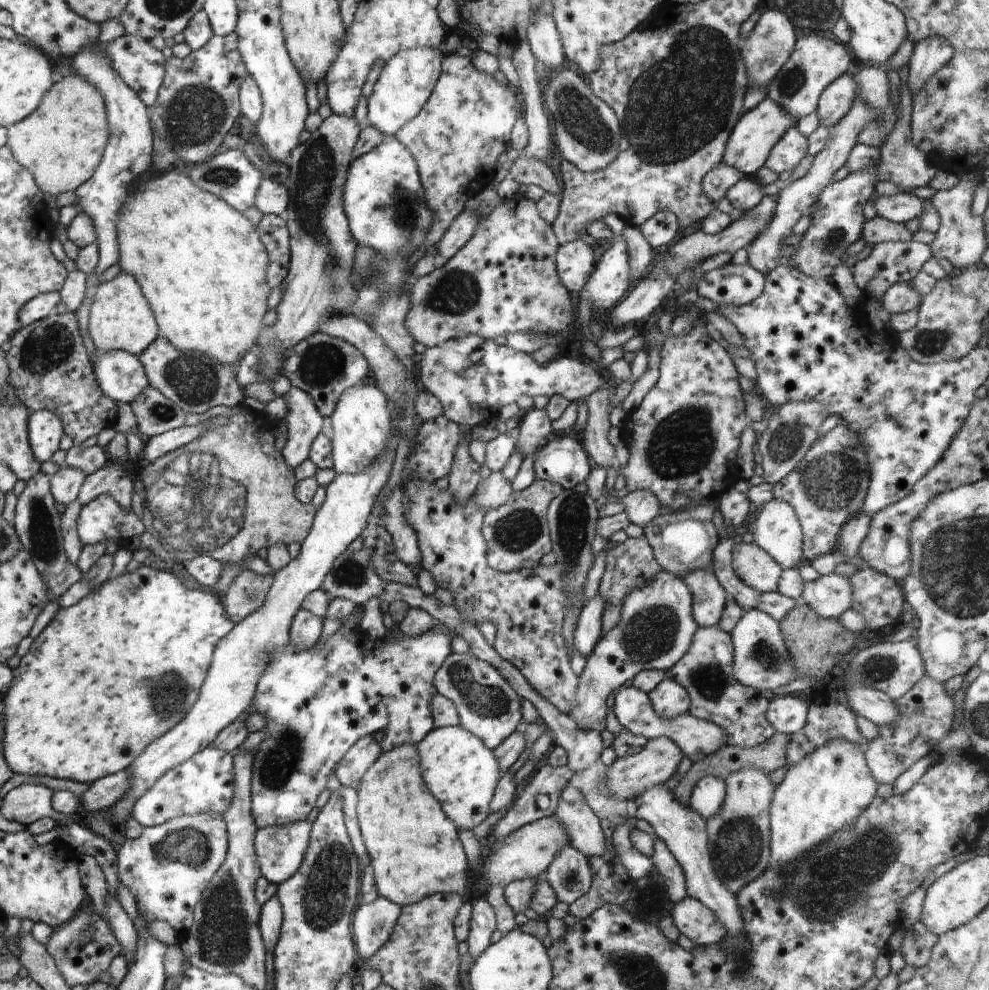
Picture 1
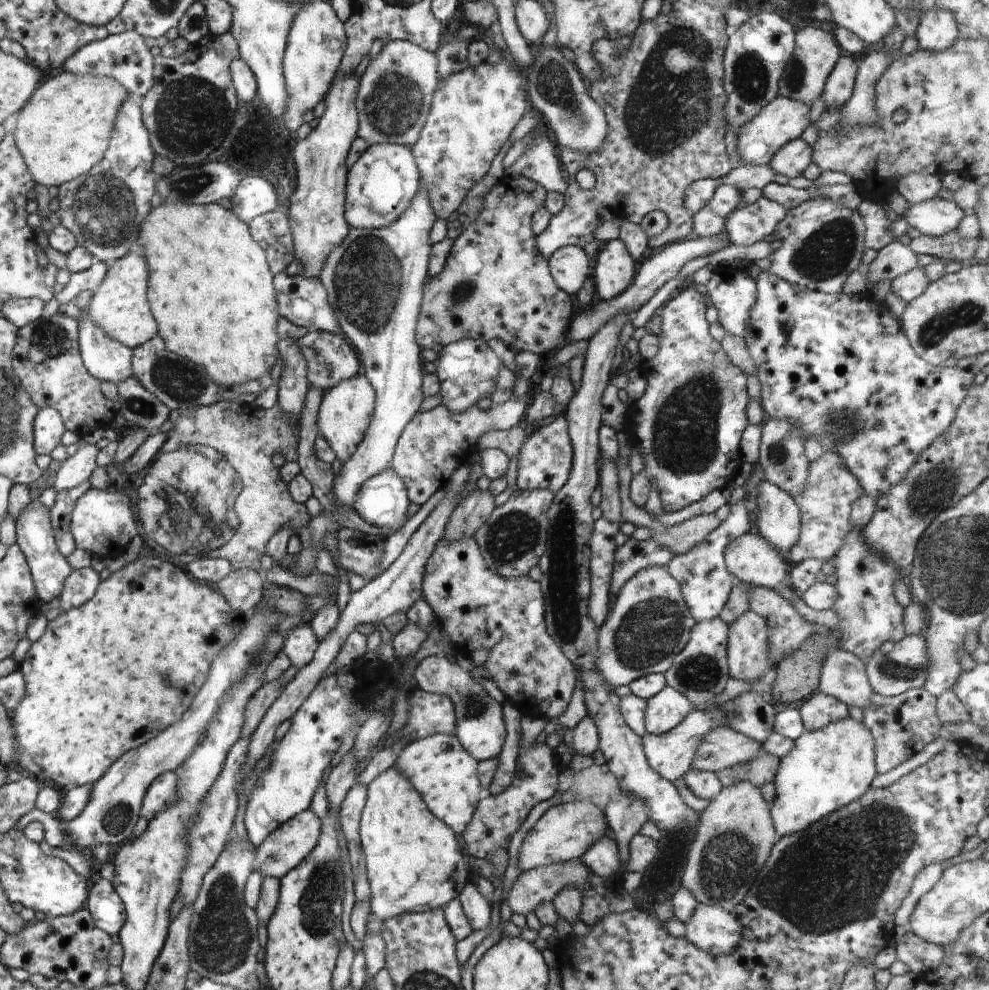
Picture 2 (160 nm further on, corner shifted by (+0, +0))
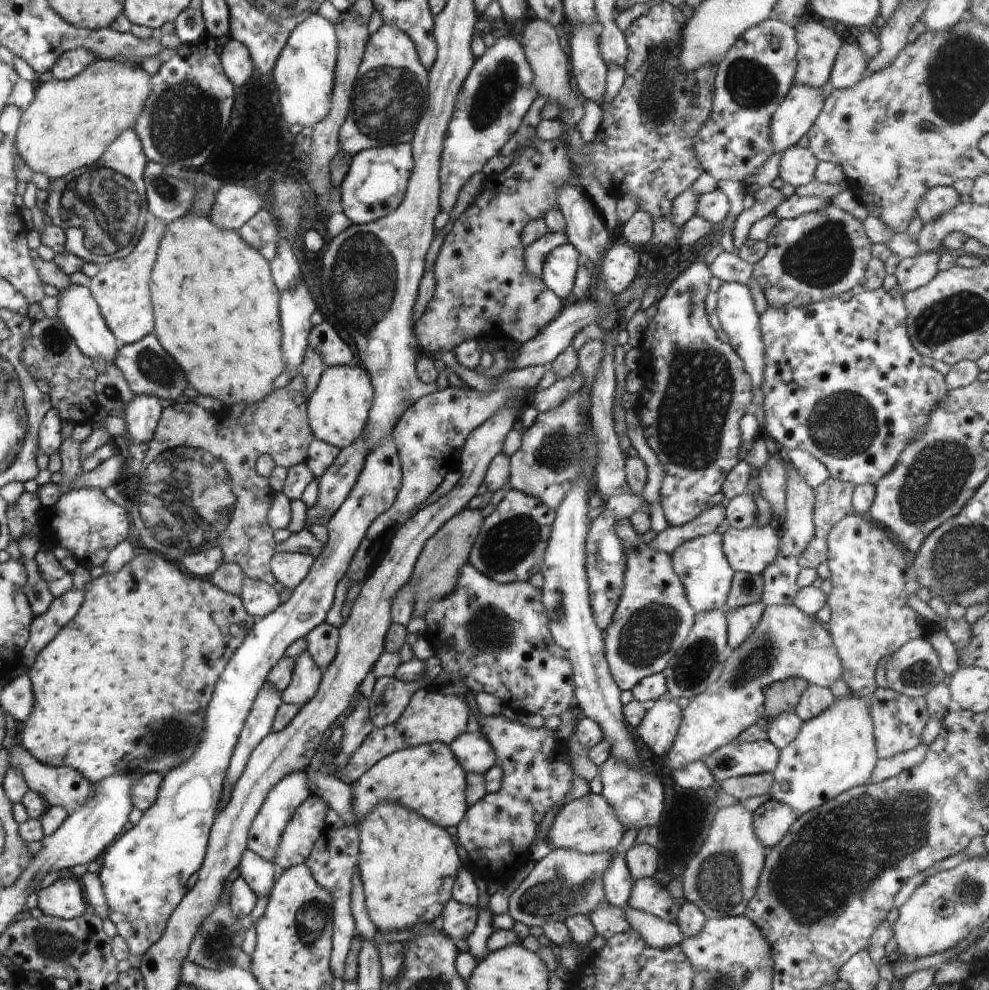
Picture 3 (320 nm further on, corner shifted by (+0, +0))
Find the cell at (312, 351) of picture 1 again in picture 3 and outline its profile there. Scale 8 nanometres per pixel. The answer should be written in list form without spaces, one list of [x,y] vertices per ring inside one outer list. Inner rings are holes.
[[[327,321],[312,326],[309,332],[308,344],[317,350],[326,367],[332,365],[348,365],[352,362],[354,354],[334,327]]]

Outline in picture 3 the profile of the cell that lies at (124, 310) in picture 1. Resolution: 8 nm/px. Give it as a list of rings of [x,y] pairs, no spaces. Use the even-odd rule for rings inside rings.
[[[158,219],[147,222],[144,234],[133,251],[118,259],[109,260],[90,280],[90,292],[96,298],[101,315],[120,346],[136,343],[155,330],[156,315],[153,312],[150,282],[153,267],[156,266],[157,252],[165,236],[165,226],[166,223]]]

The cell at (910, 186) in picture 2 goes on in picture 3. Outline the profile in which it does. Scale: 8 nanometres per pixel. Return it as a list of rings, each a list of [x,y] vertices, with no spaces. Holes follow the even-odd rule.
[[[934,187],[924,195],[917,206],[917,216],[923,224],[932,222],[934,219],[950,212],[958,203],[961,195],[954,187]]]

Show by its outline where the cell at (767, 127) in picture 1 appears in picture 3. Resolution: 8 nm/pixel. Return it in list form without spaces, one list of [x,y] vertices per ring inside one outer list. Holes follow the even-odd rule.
[[[792,85],[771,120],[773,152],[784,152],[806,134],[825,103],[822,88]]]

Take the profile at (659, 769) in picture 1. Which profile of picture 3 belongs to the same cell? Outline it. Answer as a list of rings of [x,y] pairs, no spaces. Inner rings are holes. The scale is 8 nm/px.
[[[794,605],[765,606],[751,635],[748,635],[746,640],[727,656],[723,671],[717,681],[714,681],[712,686],[706,688],[704,692],[693,696],[686,708],[683,709],[682,722],[674,744],[662,760],[669,764],[671,770],[674,770],[683,764],[700,761],[703,756],[709,755],[717,748],[734,742],[739,734],[749,726],[764,721],[763,707],[767,688],[774,683],[784,682],[794,677],[802,679],[810,685],[828,688],[835,680],[842,679],[841,662],[833,645],[832,637],[826,625],[821,623],[816,616],[804,614]]]

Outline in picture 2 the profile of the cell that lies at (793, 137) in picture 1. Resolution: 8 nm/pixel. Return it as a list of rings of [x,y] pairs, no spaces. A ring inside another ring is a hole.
[[[801,138],[786,143],[780,150],[774,153],[769,165],[777,174],[783,174],[788,178],[801,176],[813,162],[813,148]]]

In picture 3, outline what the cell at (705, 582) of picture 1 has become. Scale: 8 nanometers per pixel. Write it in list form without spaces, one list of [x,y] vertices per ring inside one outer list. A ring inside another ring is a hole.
[[[714,532],[690,539],[680,544],[670,555],[672,568],[683,584],[690,606],[696,612],[726,610],[735,570],[724,554],[720,534]]]

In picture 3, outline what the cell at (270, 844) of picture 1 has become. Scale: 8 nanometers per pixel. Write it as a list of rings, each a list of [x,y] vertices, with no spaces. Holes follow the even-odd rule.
[[[312,793],[302,801],[302,804],[294,811],[293,817],[286,825],[281,836],[281,843],[277,850],[277,855],[272,862],[275,864],[275,870],[286,870],[287,868],[302,864],[310,854],[310,849],[314,846],[316,839],[325,829],[324,819],[326,811],[330,808],[327,802],[318,795]]]

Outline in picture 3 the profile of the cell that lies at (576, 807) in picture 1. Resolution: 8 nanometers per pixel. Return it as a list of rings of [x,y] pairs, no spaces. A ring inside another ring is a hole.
[[[625,851],[612,852],[610,866],[603,876],[603,887],[607,902],[618,909],[629,909],[629,900],[634,878],[629,873]]]

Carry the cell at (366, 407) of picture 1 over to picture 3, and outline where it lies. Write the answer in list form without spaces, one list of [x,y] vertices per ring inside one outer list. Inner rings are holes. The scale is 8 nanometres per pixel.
[[[349,365],[325,367],[314,392],[307,400],[307,420],[316,439],[344,448],[360,437],[368,422],[374,389],[366,369]]]

